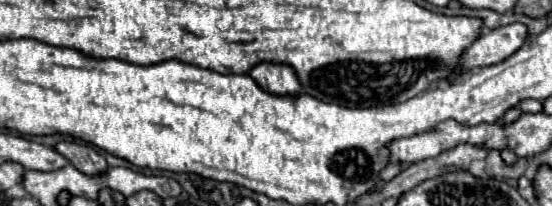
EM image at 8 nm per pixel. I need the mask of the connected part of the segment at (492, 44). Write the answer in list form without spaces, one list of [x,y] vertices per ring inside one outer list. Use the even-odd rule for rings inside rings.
[[[507,24],[501,28],[493,28],[489,34],[486,29],[479,31],[481,38],[477,38],[461,56],[461,66],[465,72],[477,68],[477,66],[491,66],[497,62],[503,62],[511,54],[515,54],[525,38],[527,38],[527,26],[525,24]]]

